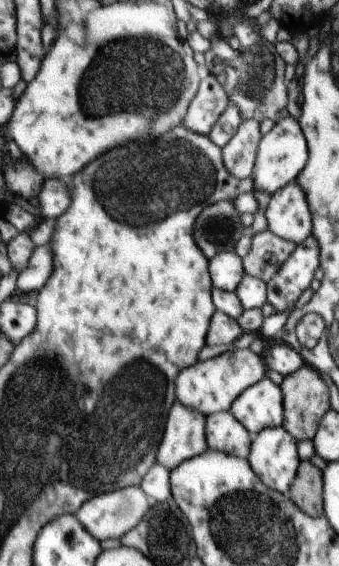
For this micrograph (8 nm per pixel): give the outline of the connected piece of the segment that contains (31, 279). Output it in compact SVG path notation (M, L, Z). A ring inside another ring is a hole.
M50 244L35 247L28 269L21 271L17 278L17 288L23 294L38 292L52 275L52 247Z

